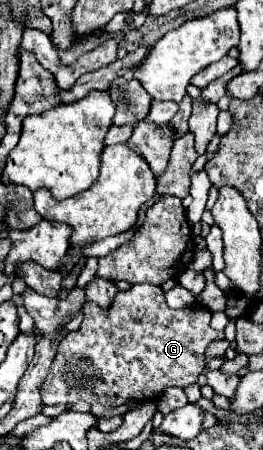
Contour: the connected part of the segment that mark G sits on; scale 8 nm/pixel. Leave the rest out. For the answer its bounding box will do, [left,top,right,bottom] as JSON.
[41,285,223,407]

